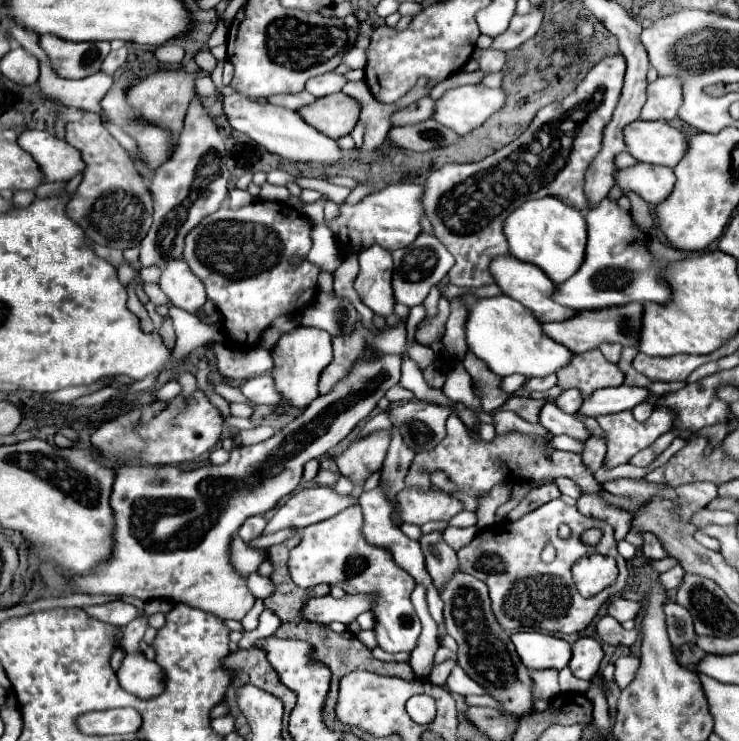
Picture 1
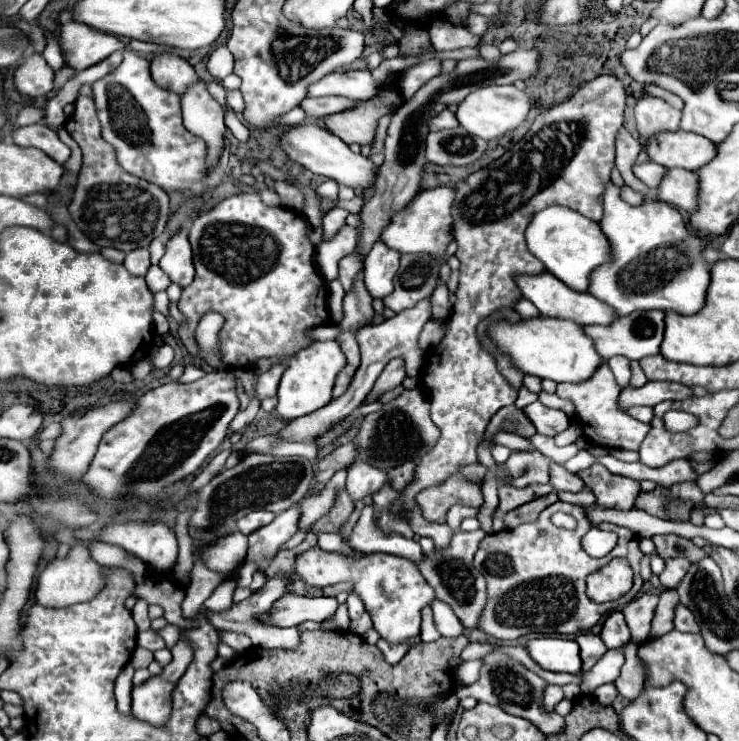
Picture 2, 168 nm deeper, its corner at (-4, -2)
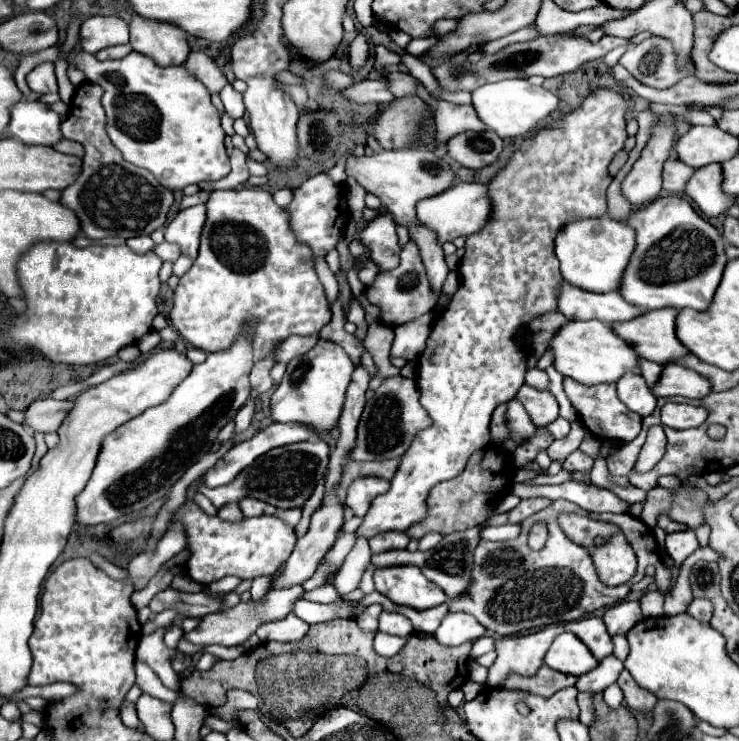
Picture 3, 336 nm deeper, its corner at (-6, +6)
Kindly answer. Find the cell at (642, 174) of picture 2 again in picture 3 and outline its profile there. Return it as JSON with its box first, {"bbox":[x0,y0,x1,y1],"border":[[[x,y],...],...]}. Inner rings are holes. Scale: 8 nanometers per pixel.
{"bbox":[664,159,694,195],"border":[[[668,159],[664,163],[664,193],[668,195],[676,195],[676,193],[684,193],[684,185],[688,181],[688,177],[694,175],[694,169],[680,163],[680,161],[672,161]]]}

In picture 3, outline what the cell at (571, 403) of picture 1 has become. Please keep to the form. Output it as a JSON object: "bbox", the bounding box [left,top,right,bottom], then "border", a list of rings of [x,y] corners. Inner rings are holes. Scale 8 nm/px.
{"bbox":[526,367,548,389],"border":[[[532,367],[526,371],[526,383],[530,387],[536,387],[536,389],[546,389],[548,387],[548,375],[544,369],[538,369],[538,367]]]}

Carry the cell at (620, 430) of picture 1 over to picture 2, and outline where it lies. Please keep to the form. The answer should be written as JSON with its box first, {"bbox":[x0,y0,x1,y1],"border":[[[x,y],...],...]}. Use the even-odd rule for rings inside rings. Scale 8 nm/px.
{"bbox":[556,363,650,451],"border":[[[604,363],[602,369],[598,369],[586,383],[562,383],[558,385],[556,395],[574,401],[578,417],[584,423],[584,435],[590,439],[590,443],[600,445],[600,447],[610,447],[610,449],[626,449],[626,451],[638,451],[642,445],[644,435],[650,431],[650,423],[642,423],[628,413],[620,411],[616,407],[616,399],[620,395],[620,385],[616,383],[608,363]]]}

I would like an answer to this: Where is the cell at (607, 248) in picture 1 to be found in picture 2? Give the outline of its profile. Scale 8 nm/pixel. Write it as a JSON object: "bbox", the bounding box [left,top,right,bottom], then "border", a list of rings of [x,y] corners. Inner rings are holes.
{"bbox":[588,183,710,317],"border":[[[608,183],[600,229],[610,239],[610,263],[592,271],[588,293],[610,305],[618,317],[650,309],[694,315],[702,309],[710,283],[710,265],[702,257],[700,237],[684,223],[678,209],[656,199],[632,207],[620,199],[618,187]]]}

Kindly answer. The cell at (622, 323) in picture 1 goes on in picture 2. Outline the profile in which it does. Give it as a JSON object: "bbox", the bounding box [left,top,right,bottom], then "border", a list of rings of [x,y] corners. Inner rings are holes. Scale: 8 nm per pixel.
{"bbox":[584,311,664,359],"border":[[[634,311],[626,317],[614,319],[610,325],[588,325],[584,327],[586,335],[594,339],[594,347],[598,347],[598,355],[602,359],[610,359],[614,355],[624,355],[628,359],[642,359],[646,355],[660,353],[662,333],[664,333],[664,313],[662,311]]]}

